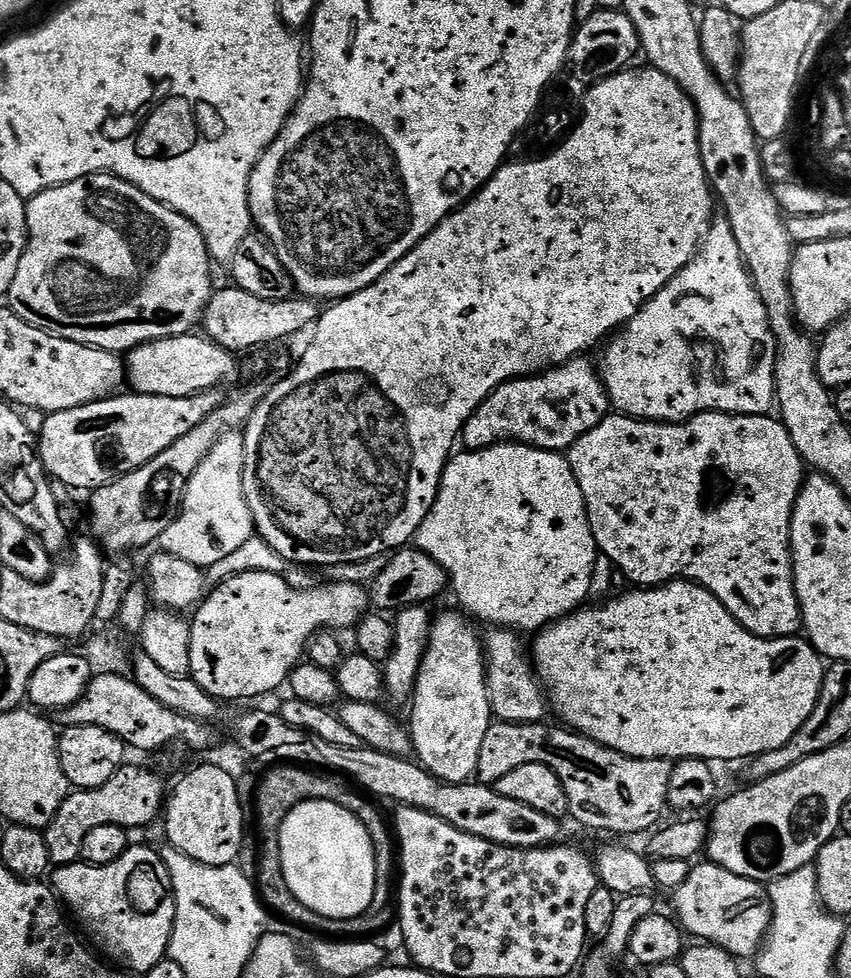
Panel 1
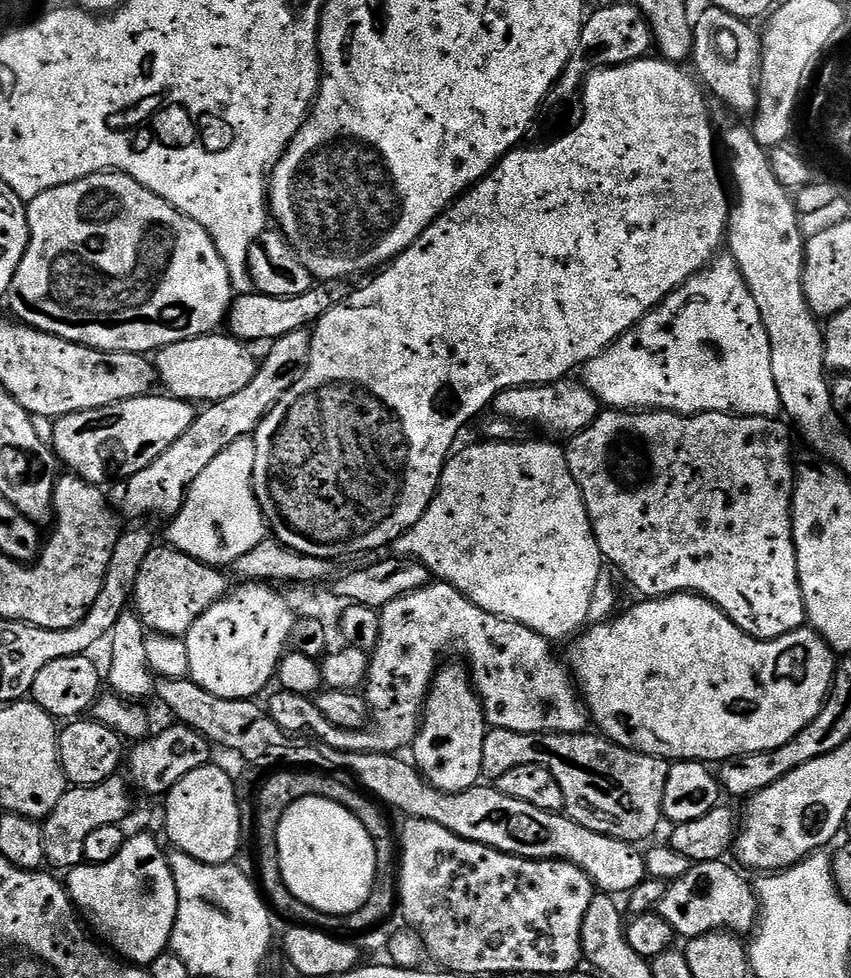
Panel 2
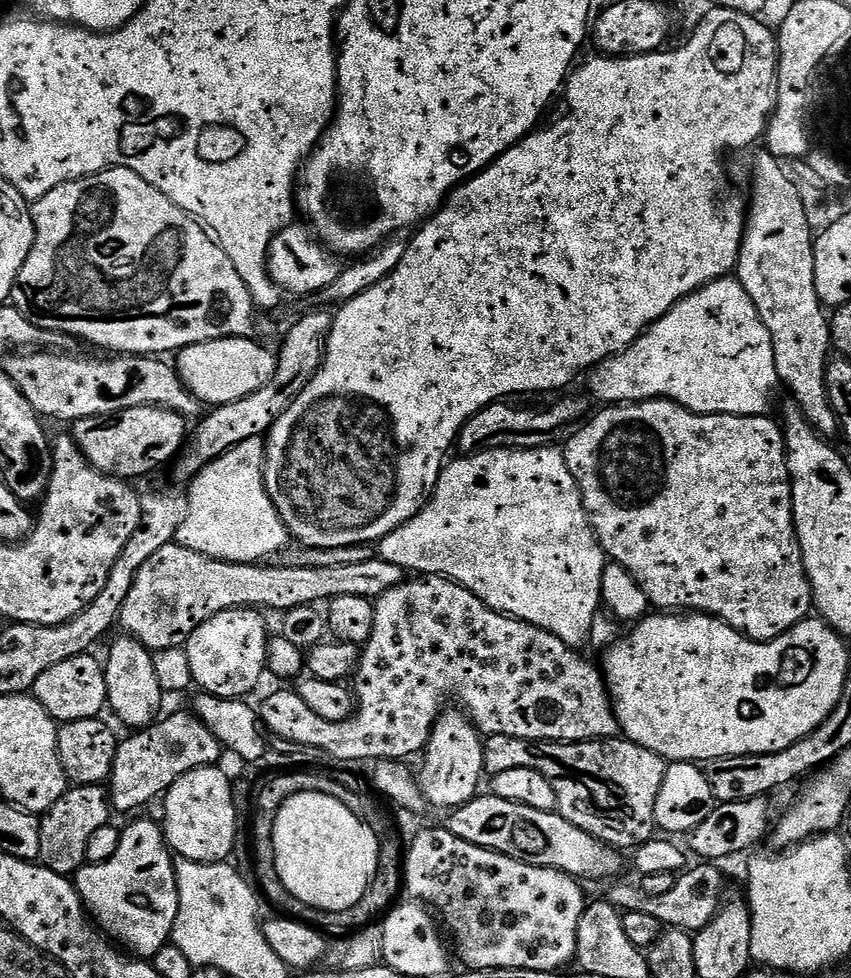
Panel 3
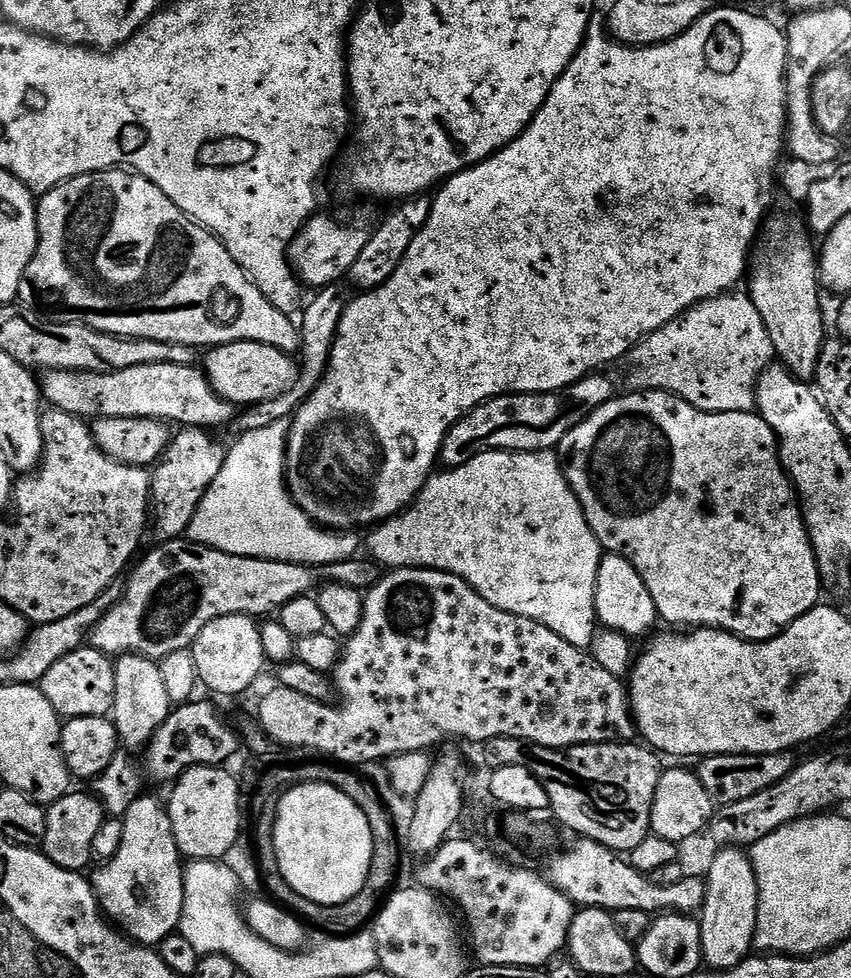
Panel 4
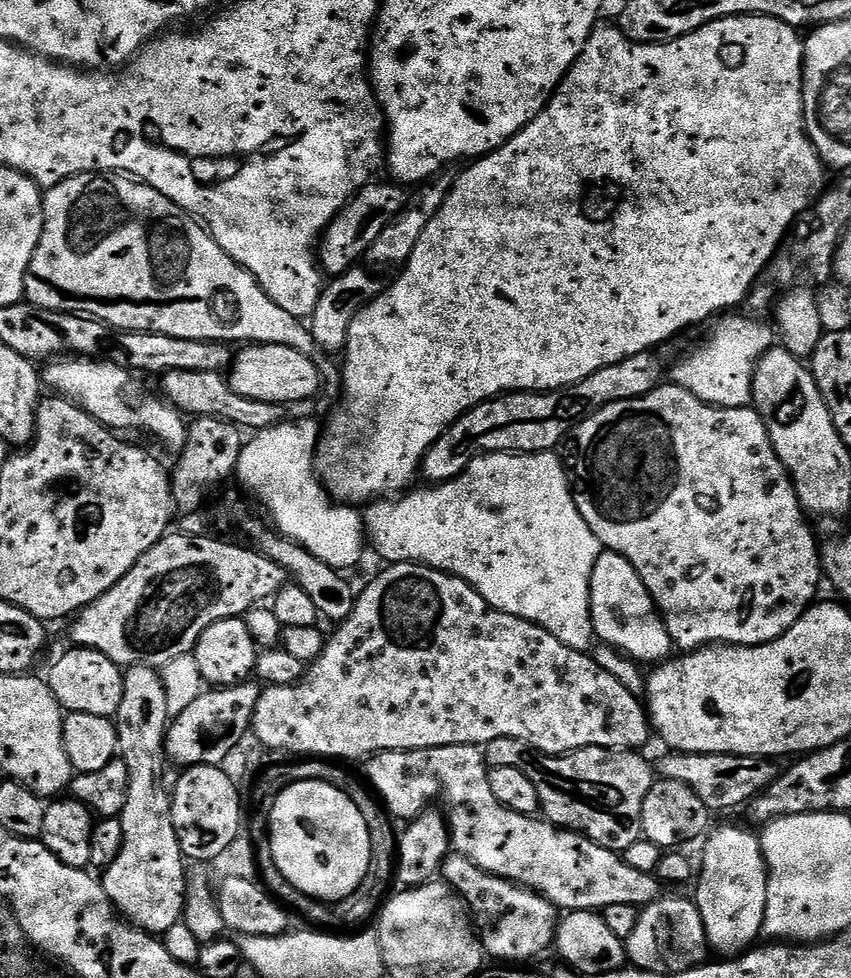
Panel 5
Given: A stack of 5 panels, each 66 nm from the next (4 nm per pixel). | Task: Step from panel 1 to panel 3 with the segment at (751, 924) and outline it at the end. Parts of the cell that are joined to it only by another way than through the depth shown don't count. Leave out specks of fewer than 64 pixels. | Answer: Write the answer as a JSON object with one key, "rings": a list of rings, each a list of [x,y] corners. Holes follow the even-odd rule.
{"rings":[[[712,862],[697,863],[697,868],[689,867],[679,873],[674,886],[666,894],[647,896],[639,887],[628,884],[616,884],[606,893],[608,903],[624,912],[645,912],[654,914],[662,926],[689,934],[700,932],[716,916],[722,901],[725,899],[724,876],[717,865]],[[692,868],[692,869],[691,869]]]}

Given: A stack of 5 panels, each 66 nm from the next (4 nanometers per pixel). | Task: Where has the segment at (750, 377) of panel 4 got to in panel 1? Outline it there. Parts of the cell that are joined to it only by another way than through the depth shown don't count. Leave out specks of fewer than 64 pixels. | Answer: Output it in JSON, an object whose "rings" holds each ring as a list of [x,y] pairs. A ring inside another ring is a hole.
{"rings":[[[716,218],[712,221],[712,228],[708,231],[708,237],[704,243],[696,250],[696,257],[689,262],[682,270],[678,270],[678,274],[674,278],[670,278],[670,282],[666,282],[666,286],[662,286],[662,290],[658,290],[658,294],[654,294],[654,298],[650,298],[638,310],[638,314],[634,314],[634,318],[628,321],[623,328],[619,329],[618,334],[613,335],[607,341],[608,349],[604,352],[604,361],[599,361],[598,368],[602,373],[604,389],[608,392],[608,403],[619,415],[632,416],[635,420],[652,420],[656,424],[681,424],[682,421],[690,419],[691,416],[696,416],[700,412],[731,412],[733,416],[766,416],[773,411],[776,404],[776,339],[768,325],[768,315],[766,308],[762,302],[762,298],[758,294],[758,290],[754,286],[751,274],[748,273],[746,262],[742,258],[742,250],[738,250],[738,238],[734,238],[734,230],[730,226],[730,222],[726,218]]]}

